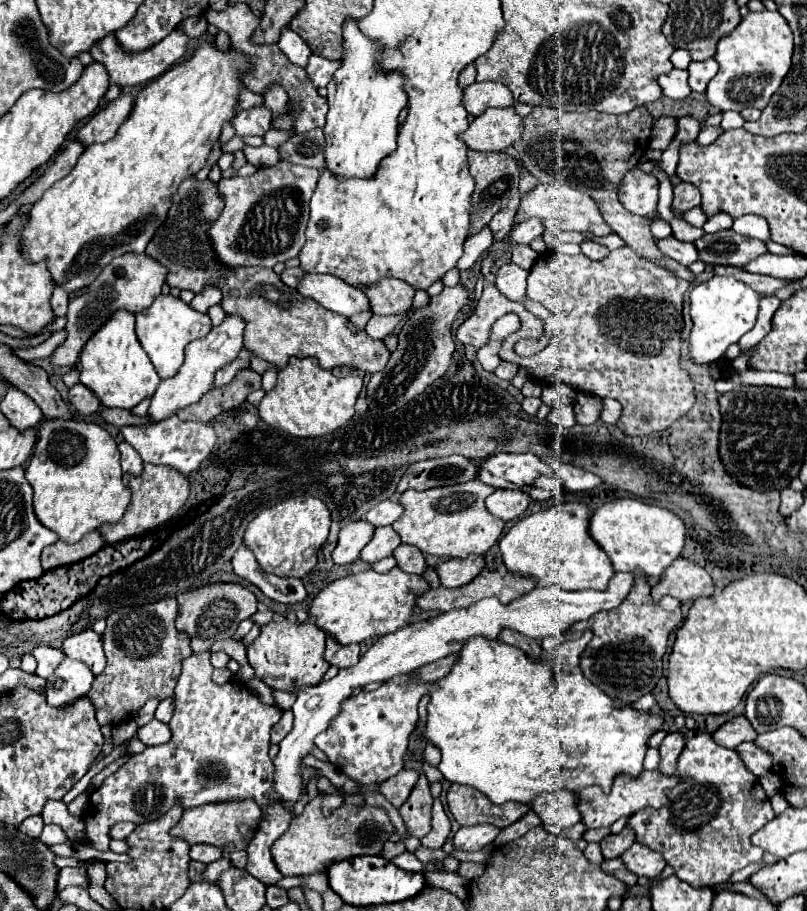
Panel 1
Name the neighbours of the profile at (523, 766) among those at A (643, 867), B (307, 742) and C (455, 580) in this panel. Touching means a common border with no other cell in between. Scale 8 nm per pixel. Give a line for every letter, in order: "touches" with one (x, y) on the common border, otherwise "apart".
A: apart
B: touches (477, 636)
C: apart

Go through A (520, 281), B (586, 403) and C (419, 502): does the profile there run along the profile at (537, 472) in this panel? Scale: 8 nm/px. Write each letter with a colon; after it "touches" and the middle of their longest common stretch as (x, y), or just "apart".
A: apart
B: apart
C: touches (486, 483)

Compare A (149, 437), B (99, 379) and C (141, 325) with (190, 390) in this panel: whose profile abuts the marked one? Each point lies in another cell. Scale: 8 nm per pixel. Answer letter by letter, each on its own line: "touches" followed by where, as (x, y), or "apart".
A: touches (163, 419)
B: touches (156, 388)
C: touches (183, 354)

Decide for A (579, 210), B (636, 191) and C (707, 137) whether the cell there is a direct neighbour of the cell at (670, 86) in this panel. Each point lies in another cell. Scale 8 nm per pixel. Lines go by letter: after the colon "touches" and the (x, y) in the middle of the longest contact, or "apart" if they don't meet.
A: apart
B: apart
C: apart

